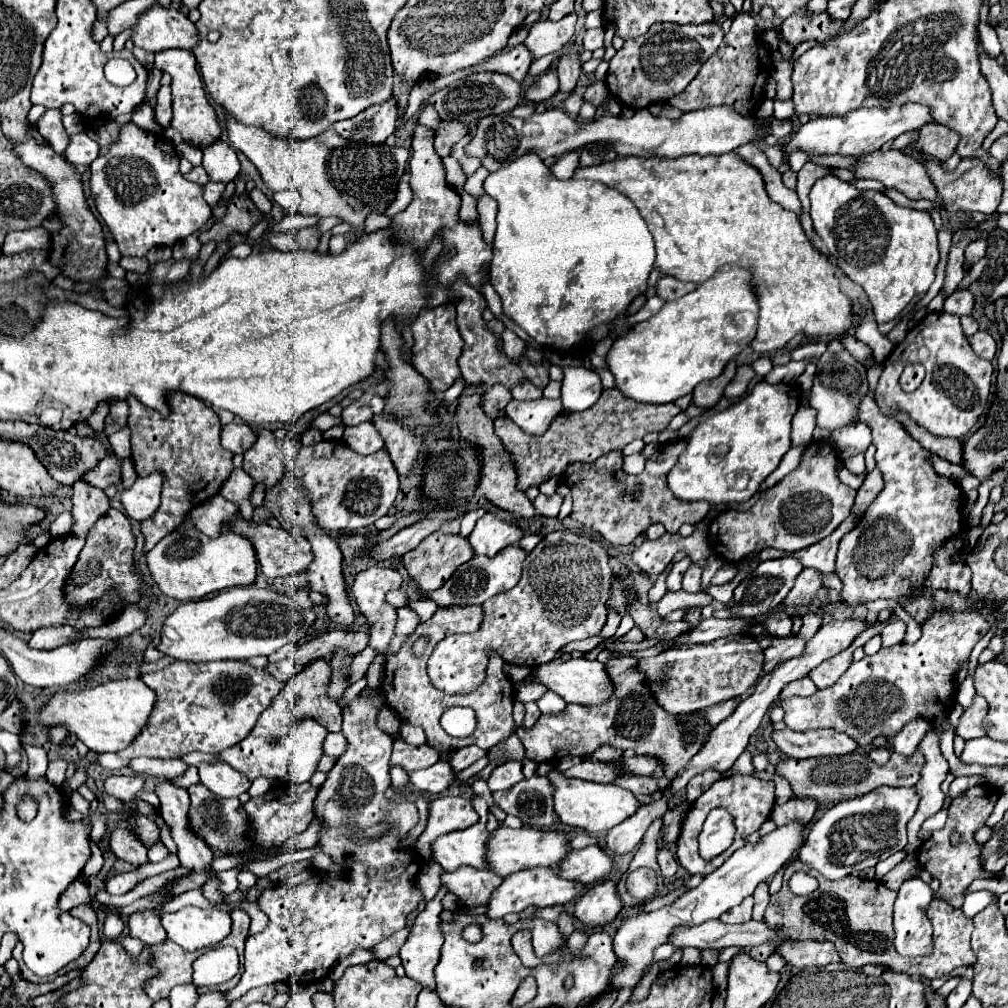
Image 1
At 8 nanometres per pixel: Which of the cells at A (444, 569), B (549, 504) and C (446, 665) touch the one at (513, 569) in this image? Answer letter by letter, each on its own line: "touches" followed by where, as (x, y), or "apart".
A: touches (452, 575)
B: apart
C: touches (511, 587)

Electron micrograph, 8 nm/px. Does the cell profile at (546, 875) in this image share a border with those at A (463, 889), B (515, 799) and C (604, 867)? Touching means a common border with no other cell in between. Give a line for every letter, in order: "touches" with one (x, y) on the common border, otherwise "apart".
A: touches (494, 890)
B: apart
C: touches (570, 879)

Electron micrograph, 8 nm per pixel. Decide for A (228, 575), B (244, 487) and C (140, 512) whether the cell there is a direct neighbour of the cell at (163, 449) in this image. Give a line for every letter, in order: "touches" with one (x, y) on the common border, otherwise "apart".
A: touches (162, 538)
B: touches (225, 479)
C: touches (160, 492)

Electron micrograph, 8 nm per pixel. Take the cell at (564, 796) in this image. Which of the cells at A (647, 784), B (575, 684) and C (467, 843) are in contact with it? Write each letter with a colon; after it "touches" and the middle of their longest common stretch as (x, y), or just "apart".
A: touches (629, 790)
B: apart
C: apart

